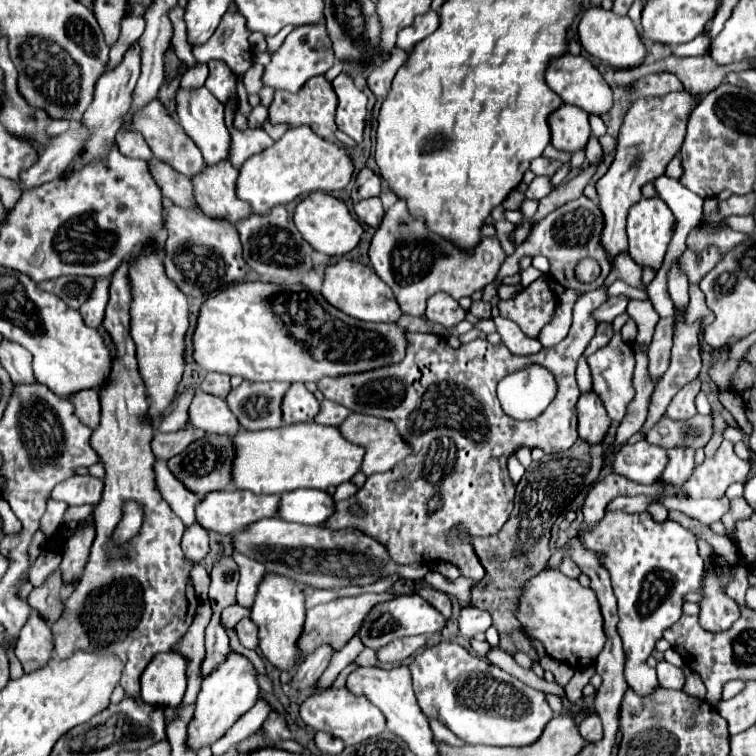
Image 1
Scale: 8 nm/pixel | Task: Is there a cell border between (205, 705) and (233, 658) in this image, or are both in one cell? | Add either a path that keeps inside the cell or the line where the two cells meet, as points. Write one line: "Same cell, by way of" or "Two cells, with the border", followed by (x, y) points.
Same cell, by way of (205, 702), (234, 674)

